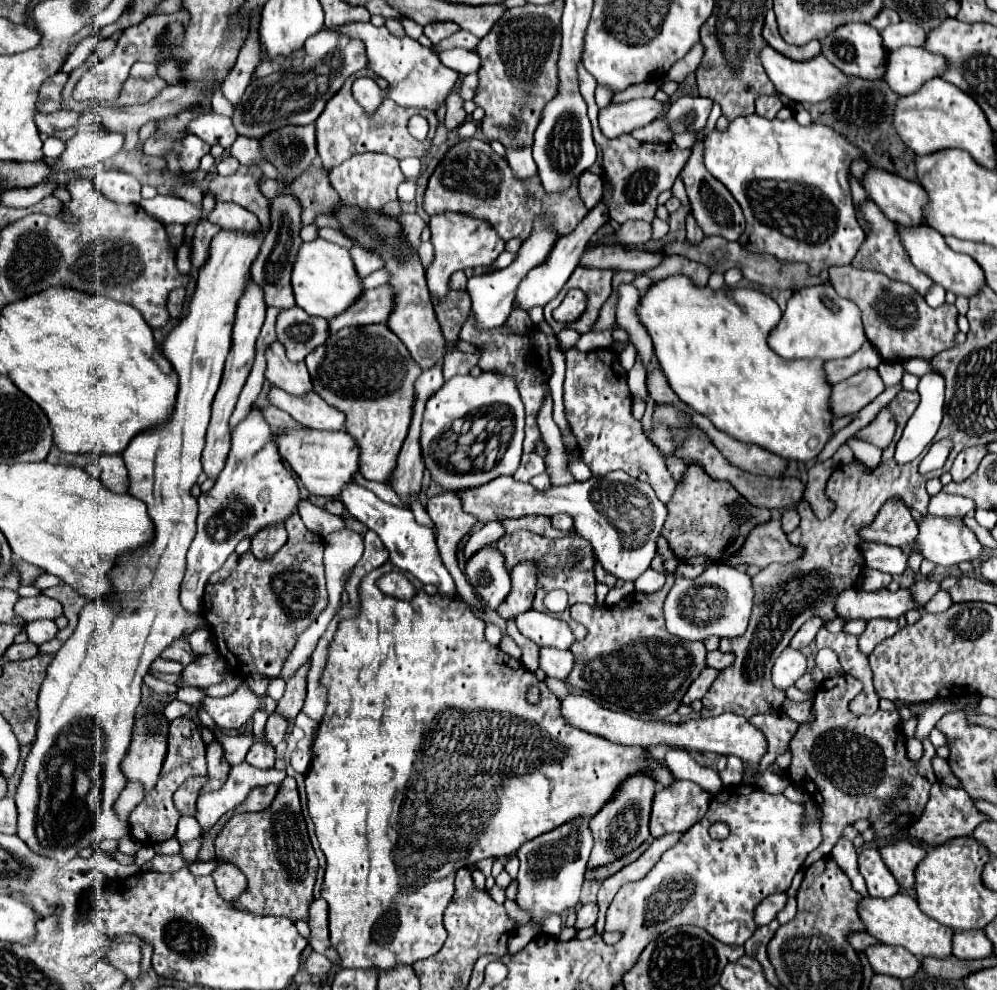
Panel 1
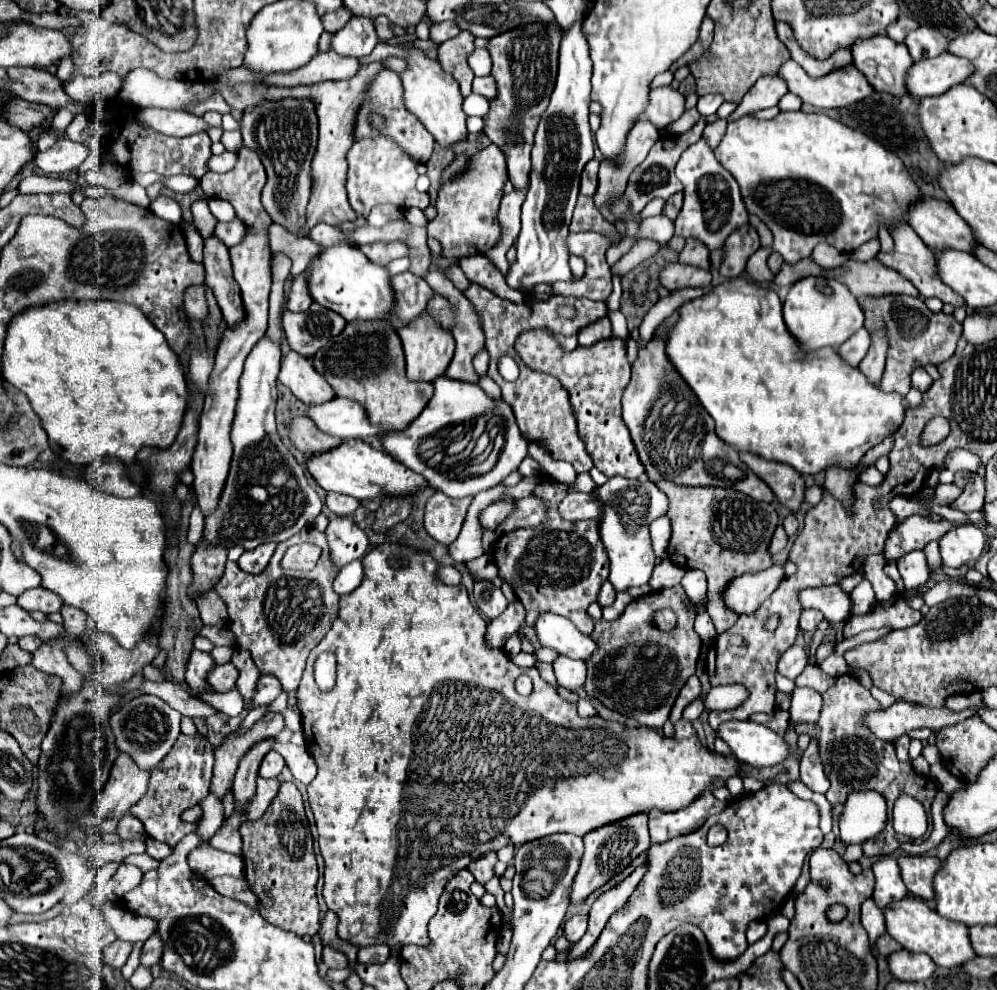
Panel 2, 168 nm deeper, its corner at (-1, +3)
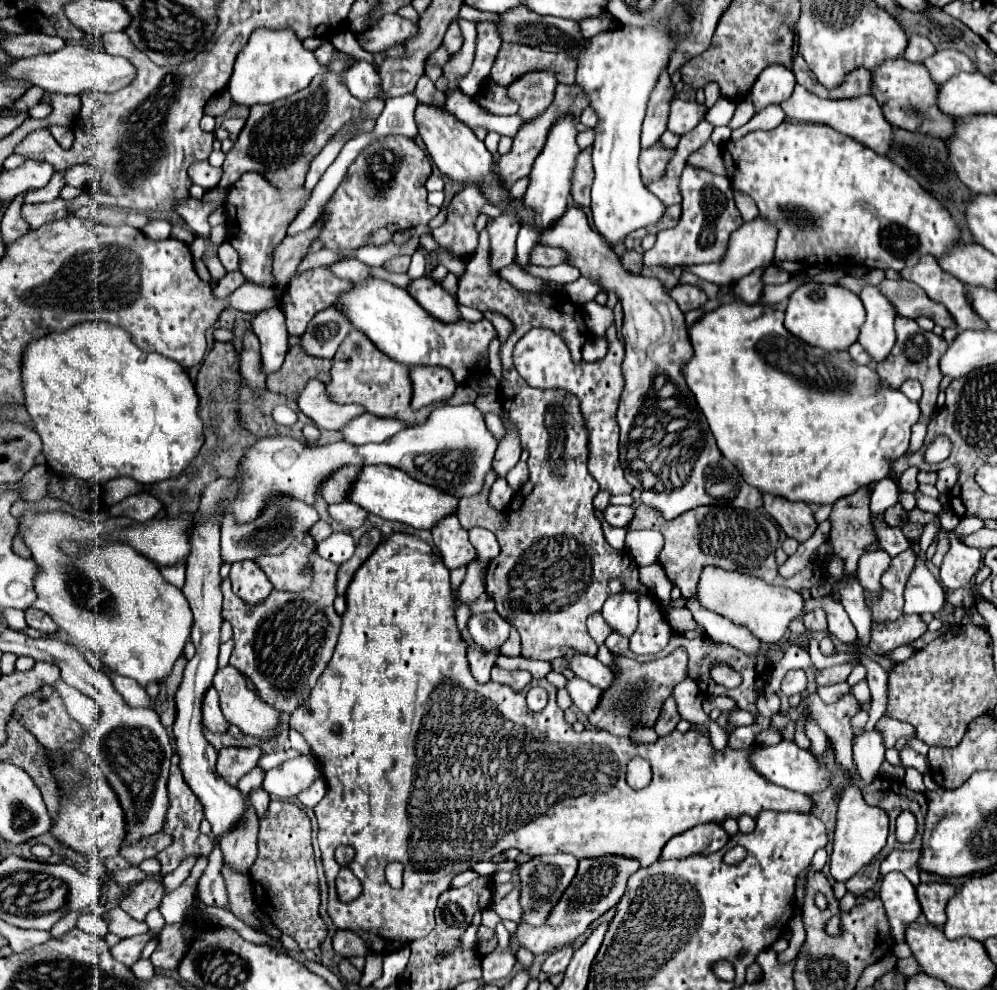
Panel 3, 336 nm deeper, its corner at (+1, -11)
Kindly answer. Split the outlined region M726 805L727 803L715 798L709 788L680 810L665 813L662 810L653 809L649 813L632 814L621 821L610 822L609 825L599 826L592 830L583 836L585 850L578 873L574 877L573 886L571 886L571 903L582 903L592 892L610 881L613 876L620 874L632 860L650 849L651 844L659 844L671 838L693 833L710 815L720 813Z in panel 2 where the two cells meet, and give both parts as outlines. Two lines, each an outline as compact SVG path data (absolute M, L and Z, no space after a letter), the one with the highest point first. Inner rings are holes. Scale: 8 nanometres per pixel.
M709 788L680 810L669 813L658 809L650 810L648 819L651 844L659 844L671 838L693 833L710 815L720 813L726 805L727 803L715 798Z
M648 813L632 814L621 821L599 826L583 836L583 842L585 850L578 873L574 877L573 886L571 886L571 903L582 903L592 892L610 881L613 876L620 874L632 860L650 849Z

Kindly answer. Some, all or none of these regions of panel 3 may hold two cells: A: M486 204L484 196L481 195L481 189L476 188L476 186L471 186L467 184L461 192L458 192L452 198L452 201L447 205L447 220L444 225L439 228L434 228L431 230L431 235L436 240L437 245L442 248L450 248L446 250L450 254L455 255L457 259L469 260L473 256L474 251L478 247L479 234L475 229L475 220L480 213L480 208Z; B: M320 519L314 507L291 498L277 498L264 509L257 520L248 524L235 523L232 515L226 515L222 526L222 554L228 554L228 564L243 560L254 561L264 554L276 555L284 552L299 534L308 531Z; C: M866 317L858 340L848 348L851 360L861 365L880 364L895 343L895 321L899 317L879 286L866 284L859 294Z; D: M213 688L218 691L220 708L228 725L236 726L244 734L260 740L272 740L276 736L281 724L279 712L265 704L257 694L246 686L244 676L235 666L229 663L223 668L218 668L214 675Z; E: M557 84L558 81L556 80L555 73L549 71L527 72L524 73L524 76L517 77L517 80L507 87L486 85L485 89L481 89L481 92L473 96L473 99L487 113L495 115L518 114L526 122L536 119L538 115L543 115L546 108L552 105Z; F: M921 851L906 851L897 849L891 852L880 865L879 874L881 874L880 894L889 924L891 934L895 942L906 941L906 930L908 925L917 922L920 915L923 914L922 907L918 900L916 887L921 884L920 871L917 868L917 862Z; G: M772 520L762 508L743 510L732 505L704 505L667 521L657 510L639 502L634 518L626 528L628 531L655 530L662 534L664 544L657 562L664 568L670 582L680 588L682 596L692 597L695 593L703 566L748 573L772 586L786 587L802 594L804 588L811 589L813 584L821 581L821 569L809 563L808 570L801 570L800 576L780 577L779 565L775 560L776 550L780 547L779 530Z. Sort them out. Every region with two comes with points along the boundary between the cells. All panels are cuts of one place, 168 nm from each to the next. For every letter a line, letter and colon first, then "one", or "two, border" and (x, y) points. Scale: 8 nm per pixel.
A: one
B: one
C: two, border (856, 341), (868, 353), (871, 358), (871, 364)
D: one
E: two, border (507, 87), (507, 95), (518, 104), (517, 113)
F: two, border (881, 877), (892, 870), (897, 870), (915, 887)
G: one

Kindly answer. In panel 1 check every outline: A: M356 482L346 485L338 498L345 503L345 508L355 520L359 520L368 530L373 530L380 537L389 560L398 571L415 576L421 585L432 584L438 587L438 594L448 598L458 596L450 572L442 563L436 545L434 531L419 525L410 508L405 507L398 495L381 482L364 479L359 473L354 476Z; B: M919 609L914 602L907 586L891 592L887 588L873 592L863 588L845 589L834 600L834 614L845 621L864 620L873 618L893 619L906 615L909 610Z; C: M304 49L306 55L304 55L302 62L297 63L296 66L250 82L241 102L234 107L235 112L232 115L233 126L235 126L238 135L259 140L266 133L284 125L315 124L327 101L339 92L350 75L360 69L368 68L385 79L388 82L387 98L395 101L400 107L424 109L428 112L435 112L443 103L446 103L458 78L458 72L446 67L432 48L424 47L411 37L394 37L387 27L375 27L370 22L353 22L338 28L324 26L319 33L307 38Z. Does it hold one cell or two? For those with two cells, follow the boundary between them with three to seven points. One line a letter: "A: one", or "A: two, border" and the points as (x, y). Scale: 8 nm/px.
A: two, border (355, 483), (369, 488), (390, 504), (404, 507)
B: one
C: two, border (333, 28), (358, 38), (364, 44), (368, 67)

